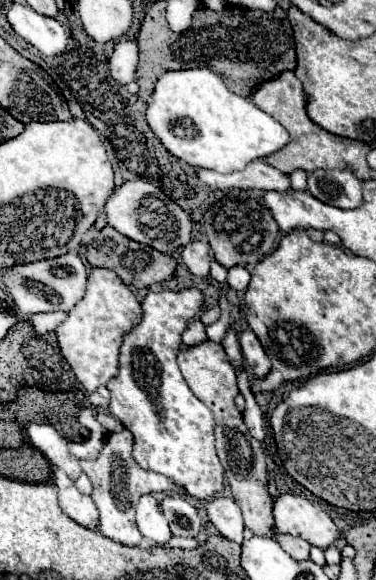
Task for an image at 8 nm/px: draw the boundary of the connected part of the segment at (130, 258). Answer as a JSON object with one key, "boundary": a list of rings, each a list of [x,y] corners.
{"boundary":[[[104,227],[100,231],[98,243],[94,241],[86,247],[86,261],[90,263],[90,267],[104,267],[114,271],[126,285],[134,285],[136,289],[148,289],[156,283],[168,281],[176,269],[174,257],[158,253],[156,249],[150,249],[148,245],[138,245],[136,241],[130,241],[128,237],[120,235],[114,227]]]}

